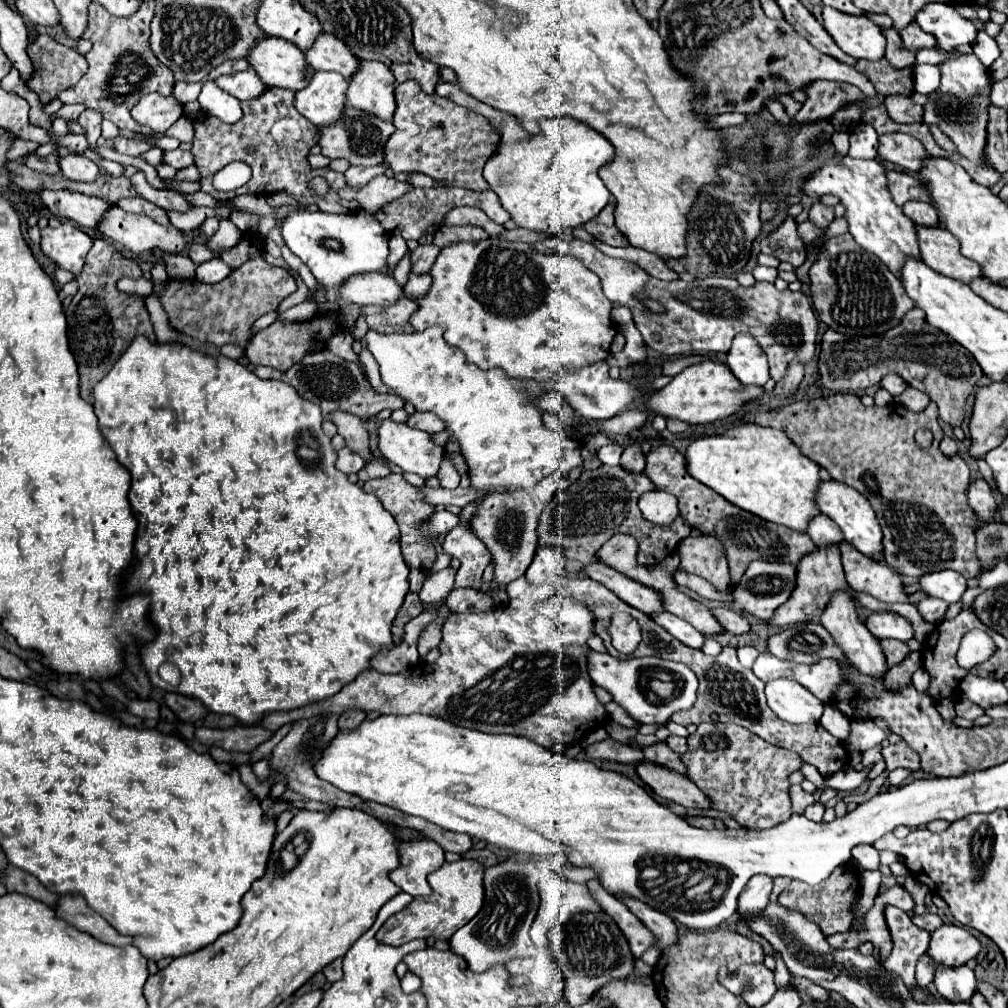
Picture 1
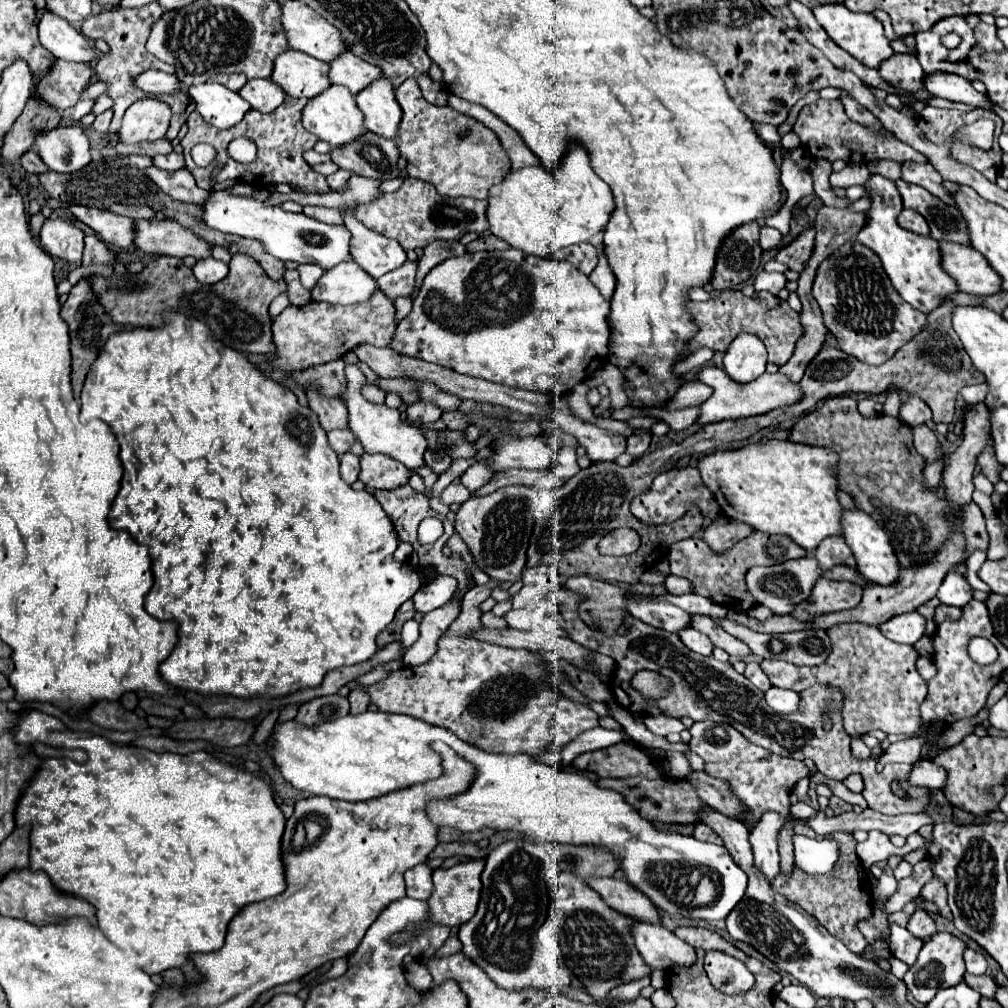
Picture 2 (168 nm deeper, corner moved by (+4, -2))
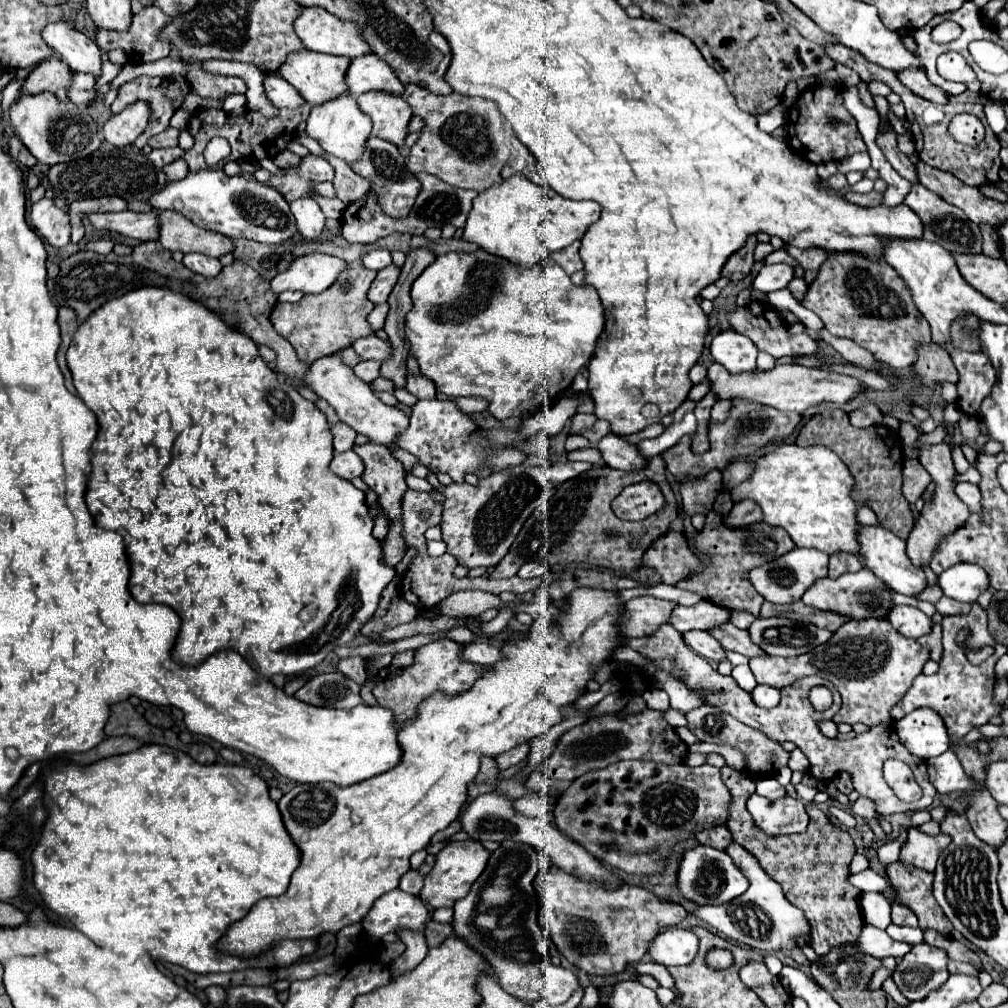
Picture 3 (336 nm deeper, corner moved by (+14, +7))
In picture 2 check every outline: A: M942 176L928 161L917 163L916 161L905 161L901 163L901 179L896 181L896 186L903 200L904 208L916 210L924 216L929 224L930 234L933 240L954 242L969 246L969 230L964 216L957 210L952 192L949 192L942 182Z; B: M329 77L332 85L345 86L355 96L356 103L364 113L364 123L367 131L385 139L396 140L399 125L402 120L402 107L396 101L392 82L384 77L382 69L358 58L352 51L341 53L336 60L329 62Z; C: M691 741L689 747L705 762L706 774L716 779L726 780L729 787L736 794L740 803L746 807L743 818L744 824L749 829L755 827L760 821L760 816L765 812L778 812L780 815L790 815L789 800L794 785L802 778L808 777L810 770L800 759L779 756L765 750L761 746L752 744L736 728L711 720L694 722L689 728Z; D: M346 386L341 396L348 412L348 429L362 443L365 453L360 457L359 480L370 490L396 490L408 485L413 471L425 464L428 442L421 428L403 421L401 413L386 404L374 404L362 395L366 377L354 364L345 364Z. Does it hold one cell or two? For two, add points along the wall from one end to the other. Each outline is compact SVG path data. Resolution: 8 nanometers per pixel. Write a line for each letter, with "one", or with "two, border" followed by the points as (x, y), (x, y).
A: two, border (901, 179), (903, 178), (908, 182), (915, 183), (927, 189), (945, 203), (955, 206)
B: two, border (384, 77), (369, 83), (355, 97)
C: one
D: two, border (365, 453), (387, 455), (401, 462), (412, 471)

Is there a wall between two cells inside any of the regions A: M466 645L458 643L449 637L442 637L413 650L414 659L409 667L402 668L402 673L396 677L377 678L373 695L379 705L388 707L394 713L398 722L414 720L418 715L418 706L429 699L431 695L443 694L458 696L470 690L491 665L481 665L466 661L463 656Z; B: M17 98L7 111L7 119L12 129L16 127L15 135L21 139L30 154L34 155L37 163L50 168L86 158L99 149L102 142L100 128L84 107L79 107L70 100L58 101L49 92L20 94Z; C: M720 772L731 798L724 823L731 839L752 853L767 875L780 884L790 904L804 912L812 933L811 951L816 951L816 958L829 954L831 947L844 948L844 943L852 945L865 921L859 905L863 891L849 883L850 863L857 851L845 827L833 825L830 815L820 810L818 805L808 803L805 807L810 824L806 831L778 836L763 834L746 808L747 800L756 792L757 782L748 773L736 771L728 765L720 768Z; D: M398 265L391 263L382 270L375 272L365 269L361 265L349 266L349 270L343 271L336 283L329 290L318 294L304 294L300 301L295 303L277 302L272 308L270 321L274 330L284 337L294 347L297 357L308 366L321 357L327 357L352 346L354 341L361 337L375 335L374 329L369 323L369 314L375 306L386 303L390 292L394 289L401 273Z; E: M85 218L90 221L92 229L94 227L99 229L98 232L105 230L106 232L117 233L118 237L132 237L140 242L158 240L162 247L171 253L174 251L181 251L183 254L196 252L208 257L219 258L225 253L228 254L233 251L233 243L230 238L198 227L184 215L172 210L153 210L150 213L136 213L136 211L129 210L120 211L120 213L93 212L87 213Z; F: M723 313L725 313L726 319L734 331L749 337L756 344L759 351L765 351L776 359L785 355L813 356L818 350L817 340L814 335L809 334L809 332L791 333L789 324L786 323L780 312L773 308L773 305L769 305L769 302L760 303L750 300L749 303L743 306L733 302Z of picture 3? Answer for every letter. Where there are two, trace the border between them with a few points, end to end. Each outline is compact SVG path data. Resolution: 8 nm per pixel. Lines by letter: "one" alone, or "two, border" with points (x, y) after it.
A: one
B: one
C: one
D: two, border (377, 272), (366, 294), (367, 298), (375, 305)
E: two, border (157, 211), (157, 225), (158, 239)
F: one

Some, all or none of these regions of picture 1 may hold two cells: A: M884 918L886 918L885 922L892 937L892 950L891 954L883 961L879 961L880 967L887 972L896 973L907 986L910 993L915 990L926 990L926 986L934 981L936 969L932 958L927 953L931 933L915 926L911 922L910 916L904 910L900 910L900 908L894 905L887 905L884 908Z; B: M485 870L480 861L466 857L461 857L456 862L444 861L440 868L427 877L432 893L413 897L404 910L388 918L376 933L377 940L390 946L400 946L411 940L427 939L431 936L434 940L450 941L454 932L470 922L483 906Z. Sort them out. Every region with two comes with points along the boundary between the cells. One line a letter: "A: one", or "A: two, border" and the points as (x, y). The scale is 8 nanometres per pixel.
A: two, border (926, 953), (924, 952), (917, 958), (914, 966), (915, 981), (920, 986), (925, 987)
B: one

